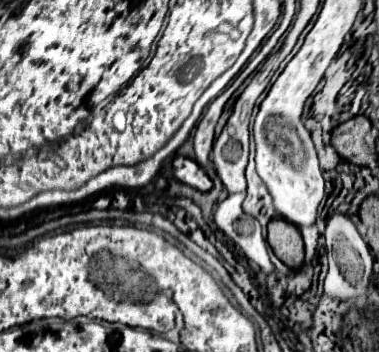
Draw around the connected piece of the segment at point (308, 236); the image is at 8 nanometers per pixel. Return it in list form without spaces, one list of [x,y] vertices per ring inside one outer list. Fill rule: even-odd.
[[[312,225],[312,227],[304,227],[304,229],[300,229],[300,231],[302,231],[304,243],[306,243],[306,263],[310,263],[312,257],[314,257],[314,253],[316,253],[316,245],[318,245],[318,237],[320,237],[320,233],[318,233],[316,225]]]

